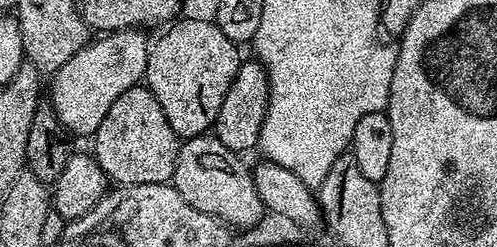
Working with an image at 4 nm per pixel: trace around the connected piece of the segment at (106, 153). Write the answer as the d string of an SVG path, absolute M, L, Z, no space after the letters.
M145 85L128 89L128 93L120 93L120 97L112 101L112 109L108 109L104 121L100 121L100 129L96 129L92 143L94 143L92 148L94 158L101 165L107 180L115 184L131 187L149 183L169 183L174 178L180 140L172 125L168 125L168 117L164 117L164 109L160 101L156 101L150 88Z

